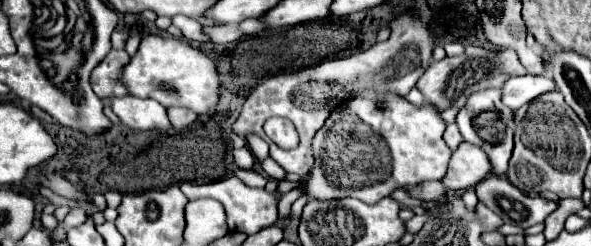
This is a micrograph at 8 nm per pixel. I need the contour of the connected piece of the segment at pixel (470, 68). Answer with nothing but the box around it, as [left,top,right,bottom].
[417,46,527,110]

